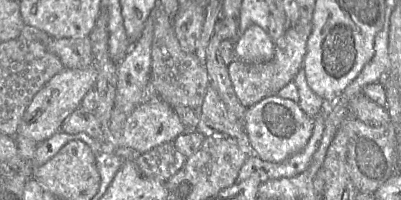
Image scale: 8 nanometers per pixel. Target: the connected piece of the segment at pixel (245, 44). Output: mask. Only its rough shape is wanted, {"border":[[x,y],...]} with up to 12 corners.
{"border":[[259,26],[235,41],[235,58],[267,62],[275,44]]}

